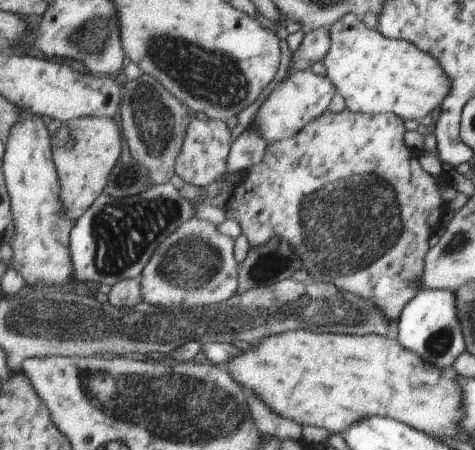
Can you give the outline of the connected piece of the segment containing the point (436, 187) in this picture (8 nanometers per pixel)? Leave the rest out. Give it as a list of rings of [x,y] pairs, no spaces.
[[[346,108],[333,114],[327,111],[322,117],[311,121],[301,132],[294,137],[286,140],[272,142],[265,150],[262,161],[254,164],[249,169],[249,175],[240,186],[232,193],[232,198],[228,204],[227,219],[233,219],[240,222],[242,234],[247,238],[251,247],[260,247],[269,242],[273,237],[285,239],[294,248],[295,254],[298,254],[303,262],[306,272],[309,272],[307,281],[315,282],[334,282],[341,290],[354,294],[367,302],[373,303],[382,316],[389,322],[389,330],[394,334],[398,318],[401,317],[402,310],[409,304],[411,298],[420,290],[416,283],[422,277],[423,261],[427,254],[427,240],[429,234],[435,230],[439,224],[439,216],[443,210],[443,198],[441,198],[441,186],[443,181],[441,176],[436,178],[429,176],[419,168],[419,162],[415,156],[409,156],[409,188],[407,188],[407,148],[403,144],[403,120],[391,113],[379,113],[376,115],[367,113],[352,113]]]

